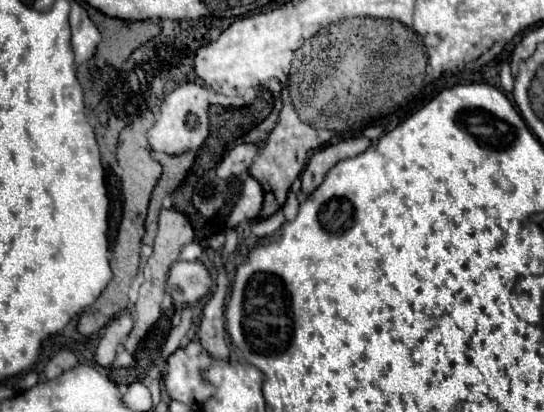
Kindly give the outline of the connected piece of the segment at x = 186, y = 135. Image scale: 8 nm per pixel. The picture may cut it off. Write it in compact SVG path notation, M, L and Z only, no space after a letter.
M189 83L167 93L161 103L161 115L149 129L149 145L153 151L163 151L167 155L181 155L185 151L197 151L209 135L209 91L203 85Z

